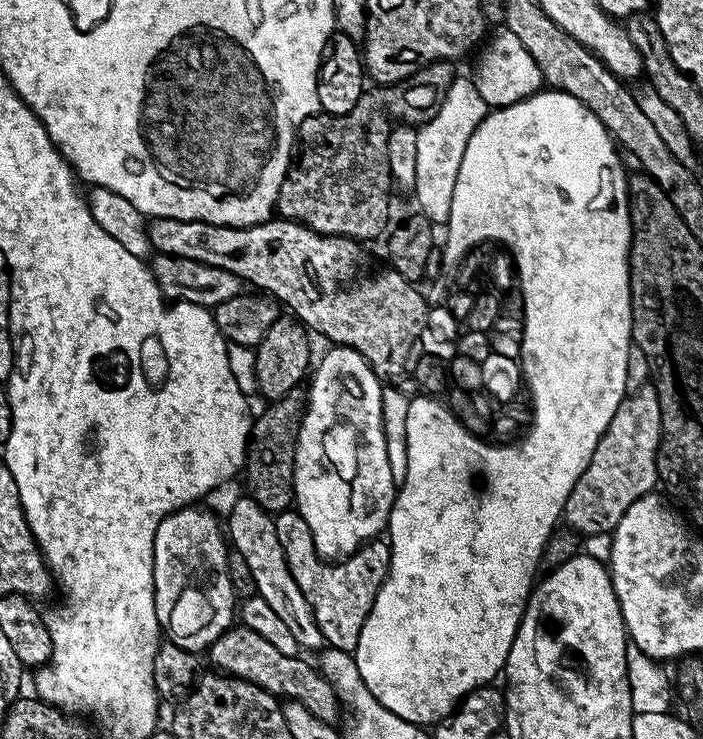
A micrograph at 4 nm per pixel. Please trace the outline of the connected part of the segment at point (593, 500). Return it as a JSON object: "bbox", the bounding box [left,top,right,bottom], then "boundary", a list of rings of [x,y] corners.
{"bbox":[562,383,663,536],"boundary":[[[651,383],[642,385],[638,390],[627,393],[624,401],[618,406],[614,418],[610,418],[610,426],[606,426],[606,434],[594,446],[594,454],[590,458],[590,466],[582,470],[582,478],[574,482],[574,490],[570,498],[566,498],[566,506],[562,517],[563,523],[577,534],[588,536],[600,536],[610,534],[622,522],[622,514],[638,502],[638,498],[649,495],[652,488],[658,484],[656,475],[656,455],[660,449],[660,442],[663,437],[662,430],[662,410],[658,402],[658,394]]]}

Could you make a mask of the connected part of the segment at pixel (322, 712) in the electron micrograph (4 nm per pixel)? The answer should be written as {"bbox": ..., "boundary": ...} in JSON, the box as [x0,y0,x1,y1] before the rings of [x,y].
{"bbox":[206,626,342,722],"boundary":[[[233,626],[227,632],[222,633],[218,639],[212,643],[212,647],[207,649],[206,656],[212,659],[212,664],[217,673],[226,676],[236,676],[239,680],[250,682],[254,686],[258,686],[262,690],[266,690],[277,698],[284,700],[296,700],[306,710],[310,710],[310,714],[314,714],[319,720],[329,722],[335,721],[335,716],[339,717],[342,712],[342,705],[337,700],[332,684],[319,672],[315,667],[312,668],[300,656],[287,656],[278,651],[274,646],[270,646],[270,642],[266,642],[266,638],[254,634],[254,630],[243,626]]]}

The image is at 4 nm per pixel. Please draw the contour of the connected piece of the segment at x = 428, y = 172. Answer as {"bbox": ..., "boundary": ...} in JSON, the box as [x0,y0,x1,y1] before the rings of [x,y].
{"bbox":[414,78,490,226],"boundary":[[[457,78],[446,90],[446,98],[434,114],[432,120],[427,120],[418,131],[418,174],[416,175],[416,186],[414,197],[419,211],[432,223],[433,226],[447,225],[450,218],[450,202],[454,198],[454,182],[458,182],[458,168],[462,166],[462,154],[466,154],[466,146],[474,134],[474,130],[482,123],[488,114],[490,105],[484,100],[482,94],[478,94],[475,79]]]}

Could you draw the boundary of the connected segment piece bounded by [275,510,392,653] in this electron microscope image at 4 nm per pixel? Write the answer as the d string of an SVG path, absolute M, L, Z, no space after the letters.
M295 510L281 512L275 517L275 522L278 542L282 545L282 554L286 554L286 566L290 566L290 574L294 574L294 582L298 582L298 590L302 590L306 598L314 614L314 622L318 622L318 630L322 630L325 645L343 652L355 653L358 638L362 634L362 626L374 606L374 598L380 593L380 587L384 584L384 579L388 577L392 549L383 539L377 538L365 544L352 556L339 562L329 562L316 553L310 526L306 526L306 518L302 518L299 512Z

